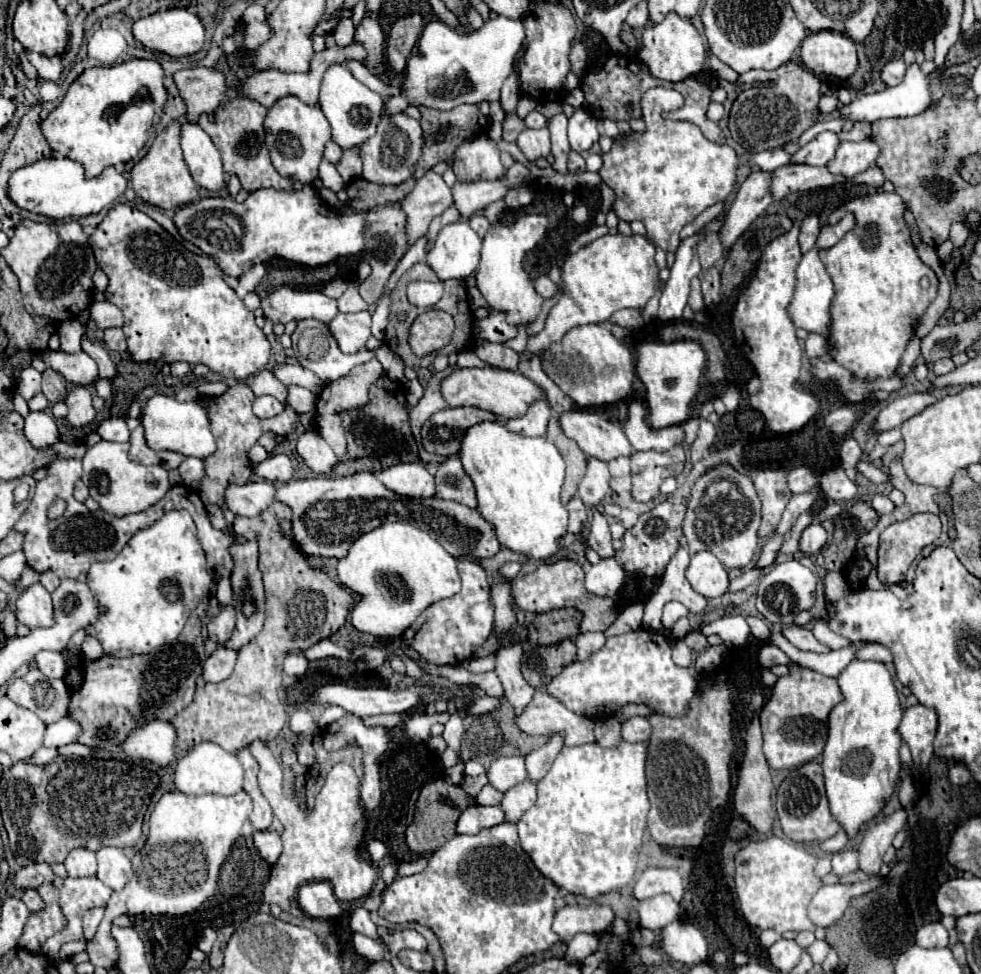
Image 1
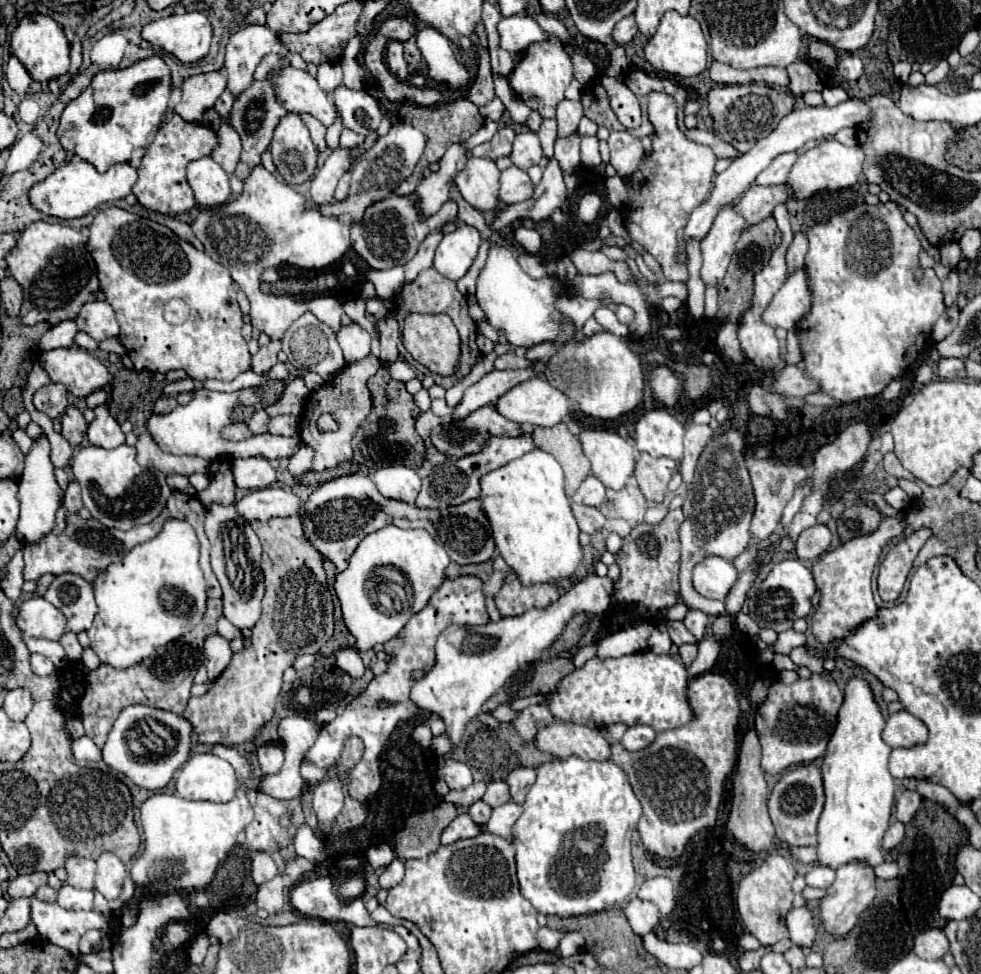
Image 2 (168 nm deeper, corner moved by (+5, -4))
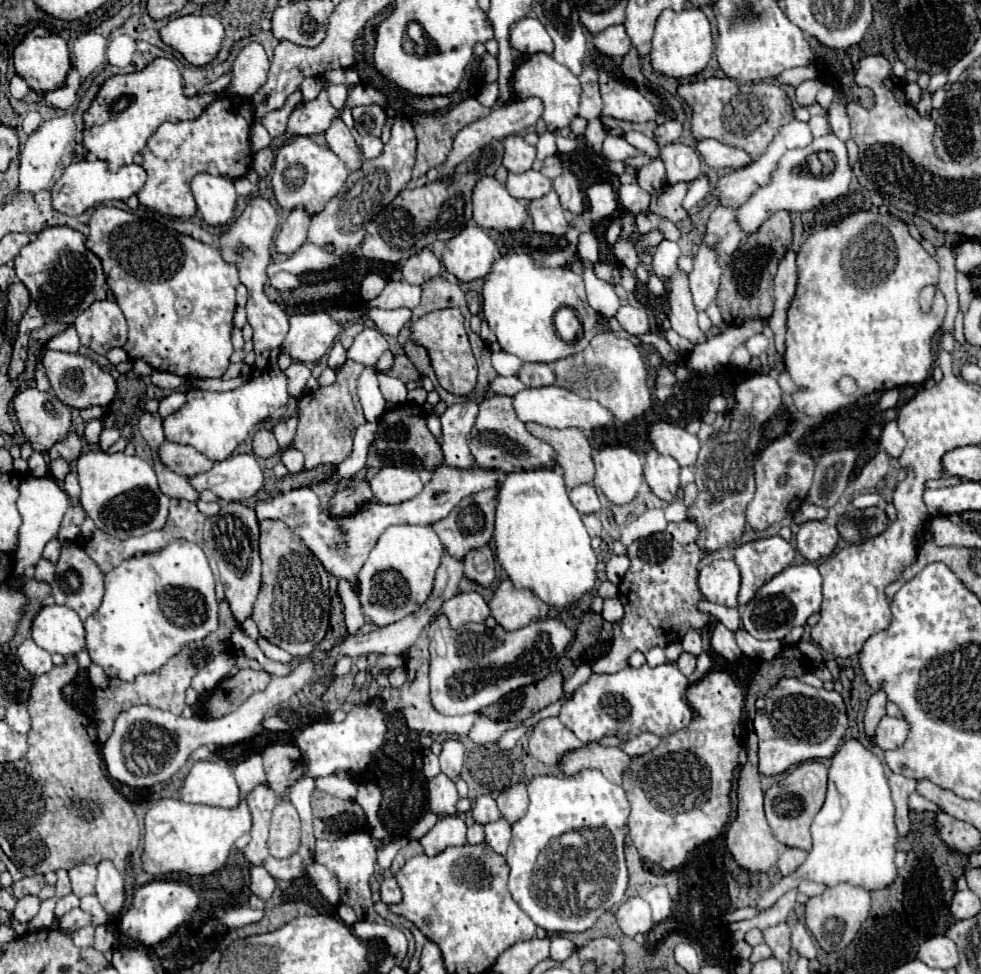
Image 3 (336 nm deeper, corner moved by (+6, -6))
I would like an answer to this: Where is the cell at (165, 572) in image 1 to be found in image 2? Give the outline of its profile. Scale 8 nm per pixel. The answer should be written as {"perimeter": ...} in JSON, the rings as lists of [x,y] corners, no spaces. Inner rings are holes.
{"perimeter":[[[170,519],[166,521],[162,533],[154,539],[136,545],[120,565],[110,565],[104,573],[100,573],[94,581],[94,593],[98,603],[98,613],[94,617],[92,627],[88,629],[88,637],[92,641],[94,653],[102,663],[112,665],[114,669],[132,667],[146,657],[150,657],[158,647],[182,637],[192,631],[206,613],[206,581],[202,569],[198,565],[200,543],[194,529],[186,521]]]}

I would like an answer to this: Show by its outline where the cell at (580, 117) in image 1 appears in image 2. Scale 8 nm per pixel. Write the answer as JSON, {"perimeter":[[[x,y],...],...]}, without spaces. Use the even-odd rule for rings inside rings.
{"perimeter":[[[576,133],[556,141],[554,159],[560,163],[562,173],[574,173],[576,171],[576,167],[580,165],[580,139]]]}

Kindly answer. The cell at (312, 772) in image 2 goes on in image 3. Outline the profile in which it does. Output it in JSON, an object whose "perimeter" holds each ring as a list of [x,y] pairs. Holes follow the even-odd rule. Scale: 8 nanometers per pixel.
{"perimeter":[[[319,777],[315,779],[315,787],[319,791],[325,791],[325,793],[331,793],[339,799],[355,799],[357,795],[357,783],[353,779],[339,779],[339,777]]]}

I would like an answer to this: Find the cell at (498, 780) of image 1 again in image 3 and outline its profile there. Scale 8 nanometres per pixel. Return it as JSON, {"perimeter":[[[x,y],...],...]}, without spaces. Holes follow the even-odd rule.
{"perimeter":[[[481,795],[481,797],[477,797],[475,803],[473,803],[471,813],[473,813],[473,819],[475,819],[477,823],[483,823],[483,825],[501,817],[499,807],[497,807],[497,801],[495,801],[491,795]]]}

